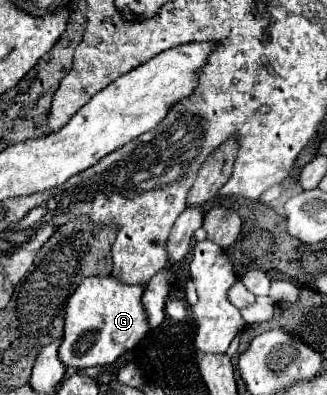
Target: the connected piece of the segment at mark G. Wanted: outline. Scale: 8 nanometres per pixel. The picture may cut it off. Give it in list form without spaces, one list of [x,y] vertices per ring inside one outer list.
[[[87,277],[73,291],[65,309],[65,335],[59,361],[65,367],[85,369],[109,365],[133,349],[149,331],[149,317],[141,303],[143,285],[123,285],[115,277]]]

